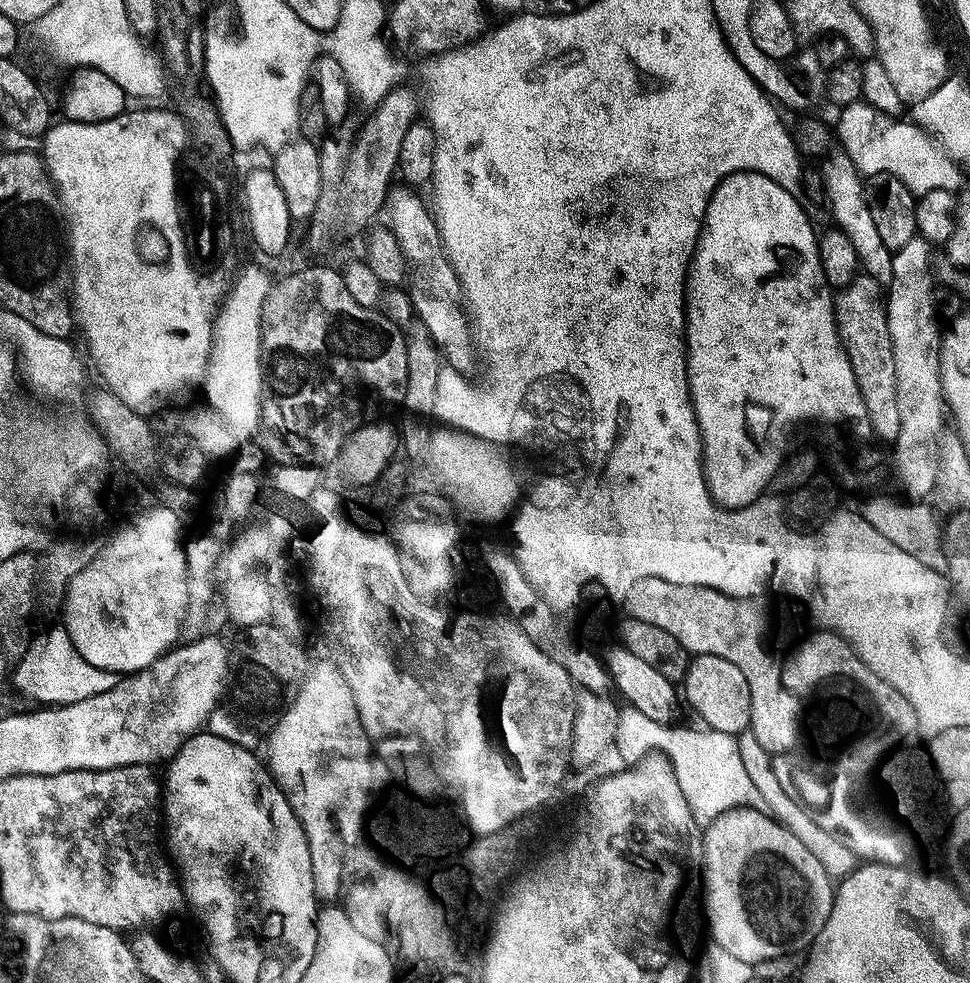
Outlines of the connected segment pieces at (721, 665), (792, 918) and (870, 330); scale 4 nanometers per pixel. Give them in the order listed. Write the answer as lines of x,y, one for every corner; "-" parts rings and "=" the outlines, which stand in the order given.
714,654
693,655
689,659
688,669
682,681
682,696
687,707
689,704
700,715
699,723
705,729
721,731
725,738
736,738
750,729
750,685
746,682
746,674
742,674
742,670
734,666
734,662
726,662
726,658
718,658
=
764,810
733,811
709,827
706,832
702,869
702,884
706,889
706,924
707,927
708,924
712,927
711,939
718,946
723,946
729,954
734,954
737,958
742,958
742,962
750,962
753,966
770,958
778,958
791,952
804,952
811,949
820,936
820,931
824,929
830,918
834,899
834,880
824,868
824,860
812,853
813,845
804,840
798,833
793,832
787,825
781,823
779,819
771,820
766,813
767,811
=
856,275
847,286
835,293
832,314
836,319
836,337
844,348
850,370
854,372
860,387
873,437
877,441
893,442
898,434
898,417
894,406
894,354
890,330
887,329
885,301
882,299
881,285
879,288
874,277
864,275

